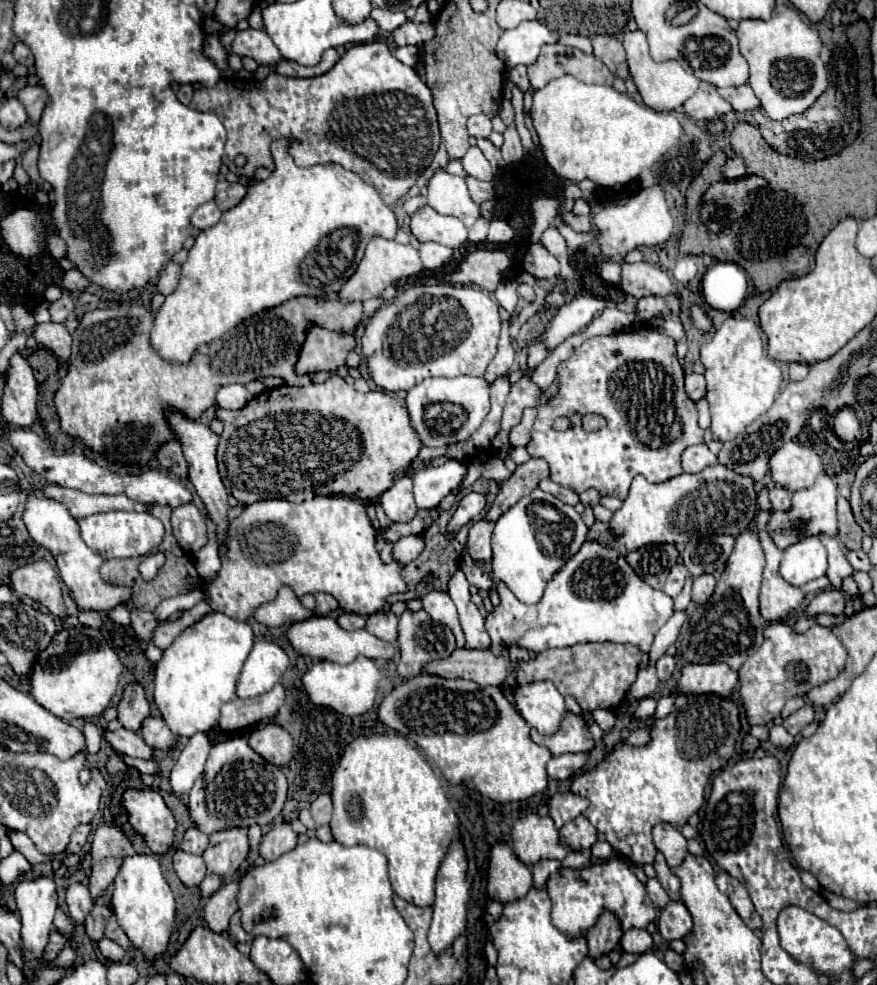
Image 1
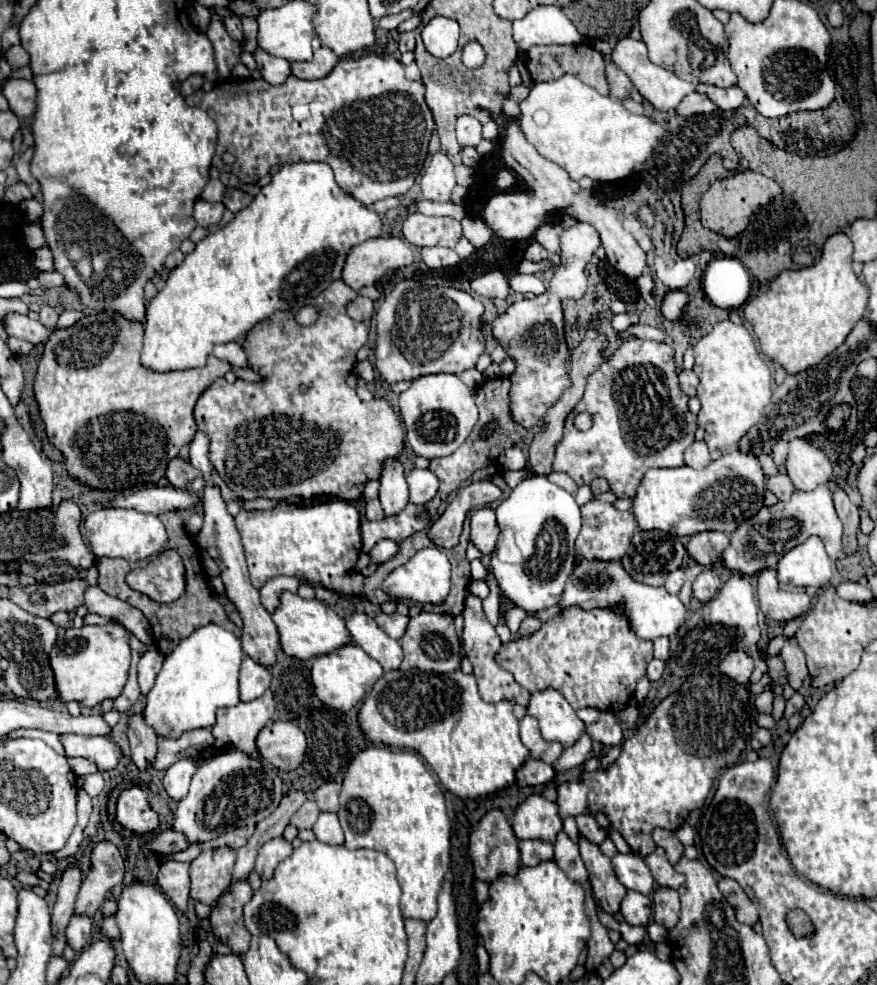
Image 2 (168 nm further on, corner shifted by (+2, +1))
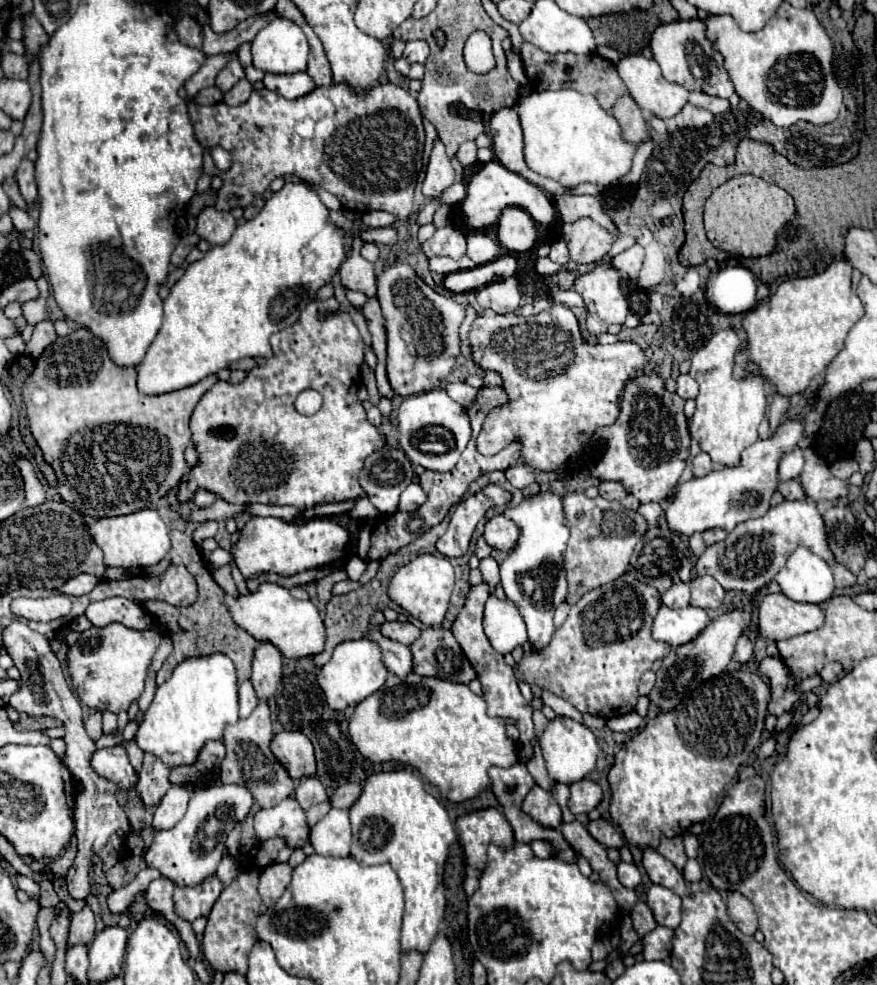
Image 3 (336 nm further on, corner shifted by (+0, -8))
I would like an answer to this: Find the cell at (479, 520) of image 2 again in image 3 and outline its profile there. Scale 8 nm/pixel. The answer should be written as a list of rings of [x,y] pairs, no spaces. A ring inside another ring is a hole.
[[[503,515],[491,517],[485,523],[485,531],[483,531],[483,539],[495,551],[509,551],[509,549],[513,549],[515,541],[517,541],[517,535],[519,533],[517,533],[515,525],[511,525],[511,521],[507,521]]]

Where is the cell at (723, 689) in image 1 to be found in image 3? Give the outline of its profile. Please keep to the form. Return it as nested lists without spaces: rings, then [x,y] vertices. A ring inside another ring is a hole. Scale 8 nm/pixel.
[[[743,635],[739,641],[737,641],[737,647],[735,647],[735,661],[739,661],[741,665],[749,663],[753,657],[753,645],[749,641],[747,635]]]

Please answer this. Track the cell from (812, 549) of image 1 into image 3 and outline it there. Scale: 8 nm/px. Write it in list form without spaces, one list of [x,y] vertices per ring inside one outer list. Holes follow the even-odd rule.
[[[807,547],[793,551],[775,581],[783,595],[801,603],[823,603],[835,589],[829,565]]]

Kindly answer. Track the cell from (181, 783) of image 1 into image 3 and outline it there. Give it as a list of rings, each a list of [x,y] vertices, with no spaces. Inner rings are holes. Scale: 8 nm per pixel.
[[[171,785],[161,803],[157,805],[153,827],[155,829],[171,829],[187,811],[189,789],[187,785]]]

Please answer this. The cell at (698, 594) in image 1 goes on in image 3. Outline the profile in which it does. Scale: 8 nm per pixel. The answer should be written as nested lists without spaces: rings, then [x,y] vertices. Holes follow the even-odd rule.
[[[709,575],[697,577],[691,581],[691,605],[705,611],[715,611],[721,607],[725,589]]]

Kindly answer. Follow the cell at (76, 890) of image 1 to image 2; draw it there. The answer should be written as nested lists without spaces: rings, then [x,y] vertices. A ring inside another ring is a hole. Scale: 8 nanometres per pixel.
[[[75,914],[67,926],[67,944],[79,954],[89,940],[91,940],[91,918]]]

